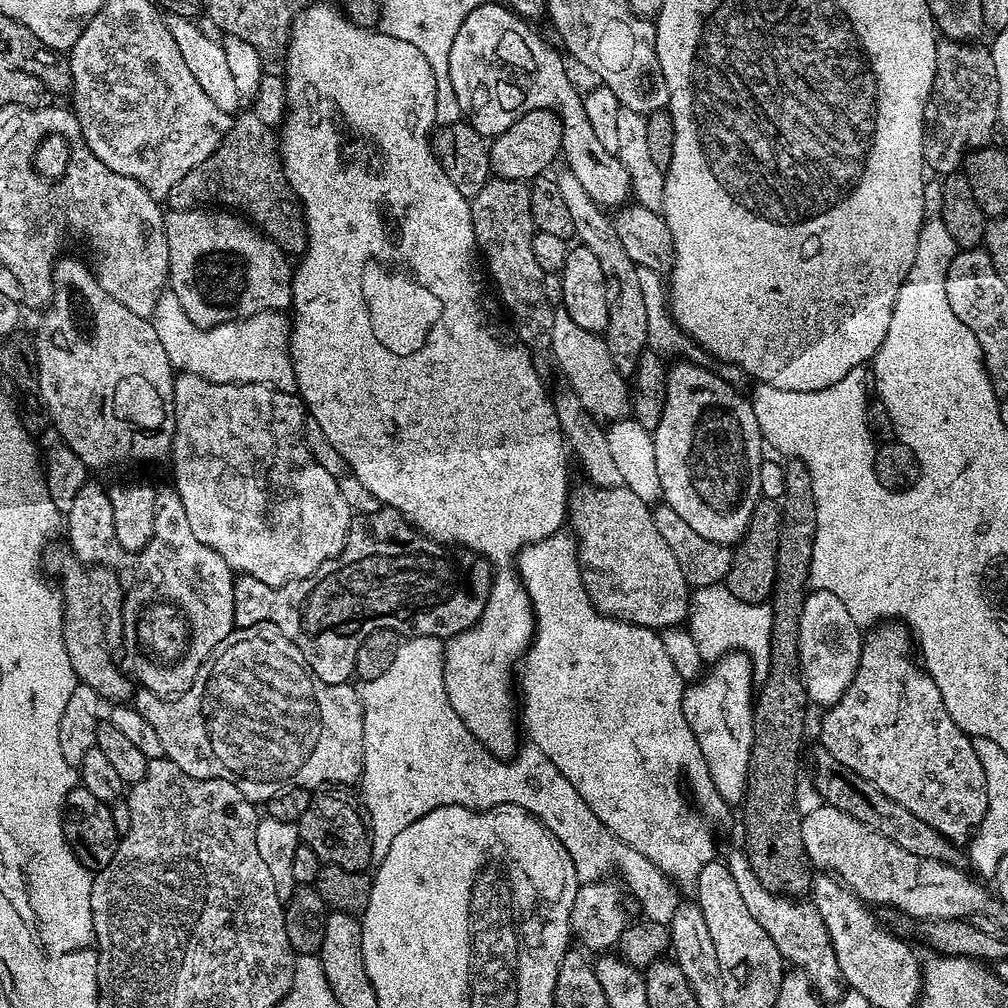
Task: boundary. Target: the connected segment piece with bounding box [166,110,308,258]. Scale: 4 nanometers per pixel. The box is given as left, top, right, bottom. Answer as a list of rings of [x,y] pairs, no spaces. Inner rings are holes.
[[[255,110],[243,112],[233,119],[214,154],[210,154],[202,166],[194,166],[194,170],[170,190],[167,207],[173,212],[205,206],[231,210],[269,236],[289,257],[299,258],[308,248],[308,227],[300,200],[292,193],[280,161],[277,133],[258,118]]]

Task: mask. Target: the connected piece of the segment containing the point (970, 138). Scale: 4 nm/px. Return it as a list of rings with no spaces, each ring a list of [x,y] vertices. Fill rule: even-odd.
[[[941,39],[936,45],[936,73],[924,111],[924,162],[941,177],[961,171],[970,152],[987,148],[998,129],[998,78],[991,51]]]

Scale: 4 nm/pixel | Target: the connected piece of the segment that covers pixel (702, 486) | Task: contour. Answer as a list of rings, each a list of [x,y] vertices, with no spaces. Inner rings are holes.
[[[676,362],[668,368],[668,385],[666,386],[666,402],[662,410],[662,418],[658,422],[654,438],[654,458],[658,458],[658,482],[660,483],[660,495],[663,503],[672,510],[675,510],[679,516],[695,531],[702,534],[703,538],[708,538],[711,542],[735,546],[746,534],[750,518],[754,514],[754,506],[762,499],[759,488],[759,470],[762,461],[760,447],[765,447],[766,441],[760,434],[758,418],[754,418],[752,401],[741,389],[730,386],[718,378],[711,367],[702,364],[693,364],[691,362]]]

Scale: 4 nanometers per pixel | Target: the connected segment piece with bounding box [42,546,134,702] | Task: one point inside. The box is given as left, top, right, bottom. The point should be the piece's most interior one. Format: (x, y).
(92, 598)

